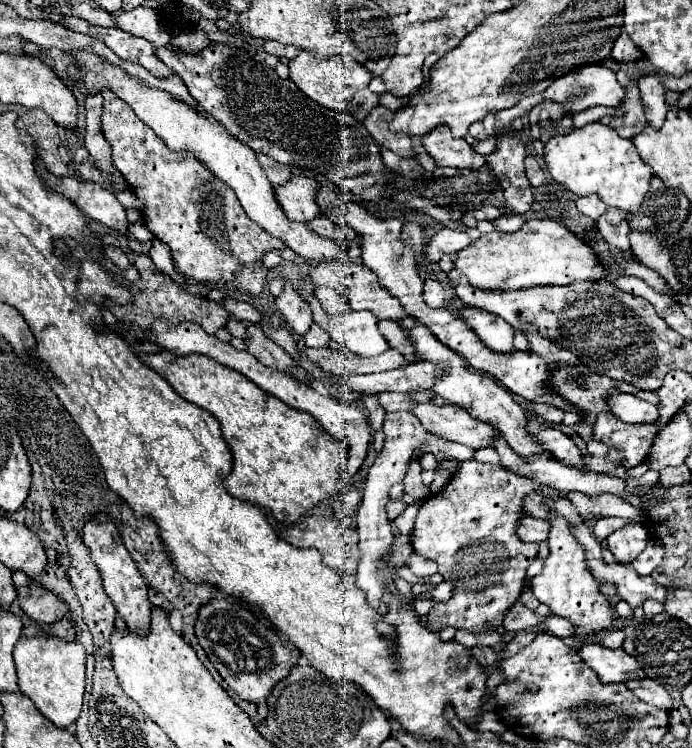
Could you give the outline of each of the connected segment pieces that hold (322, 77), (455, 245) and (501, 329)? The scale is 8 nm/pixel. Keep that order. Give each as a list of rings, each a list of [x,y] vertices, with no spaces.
[[[301,50],[293,60],[289,60],[287,66],[289,66],[289,80],[295,82],[295,86],[303,94],[307,94],[313,102],[317,102],[329,110],[335,110],[335,112],[345,112],[349,98],[357,90],[367,88],[373,78],[373,74],[363,64],[343,60],[341,56],[333,56],[327,60],[315,60],[313,54],[309,54],[305,50]]]
[[[441,228],[427,240],[427,258],[425,262],[435,264],[441,260],[443,254],[457,254],[469,244],[469,236],[461,230]]]
[[[467,306],[463,312],[465,312],[467,326],[479,336],[481,342],[485,342],[489,350],[503,352],[503,354],[517,350],[513,346],[515,330],[503,318],[497,318],[495,314],[489,314],[485,310],[477,310],[471,306]]]

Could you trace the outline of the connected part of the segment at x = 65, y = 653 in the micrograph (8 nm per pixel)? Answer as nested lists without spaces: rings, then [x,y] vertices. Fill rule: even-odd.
[[[57,636],[21,638],[13,650],[19,690],[35,704],[35,708],[55,726],[65,728],[75,722],[81,712],[85,692],[85,648],[79,642],[67,642]]]

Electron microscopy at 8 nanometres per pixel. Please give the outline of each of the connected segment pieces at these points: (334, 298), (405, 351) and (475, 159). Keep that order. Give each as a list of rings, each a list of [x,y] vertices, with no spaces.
[[[317,286],[315,288],[315,296],[319,298],[319,302],[321,302],[321,306],[323,306],[323,310],[327,314],[347,314],[351,310],[349,302],[339,292],[335,292],[331,288]]]
[[[381,320],[379,322],[379,330],[387,338],[391,348],[401,352],[403,358],[407,358],[407,362],[415,362],[415,346],[411,346],[411,340],[407,338],[407,332],[401,326],[397,326],[395,322]]]
[[[447,126],[435,128],[423,140],[423,148],[435,160],[437,166],[451,166],[451,168],[471,168],[479,170],[485,164],[485,156],[477,154],[465,138],[455,140]]]

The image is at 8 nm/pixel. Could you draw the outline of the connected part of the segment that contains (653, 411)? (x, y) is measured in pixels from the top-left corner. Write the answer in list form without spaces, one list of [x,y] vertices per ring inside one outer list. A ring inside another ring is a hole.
[[[615,394],[615,396],[609,396],[607,400],[611,412],[621,420],[621,422],[627,422],[627,424],[639,424],[639,422],[657,422],[659,420],[659,410],[657,406],[645,402],[645,400],[639,400],[637,396],[633,394]]]

